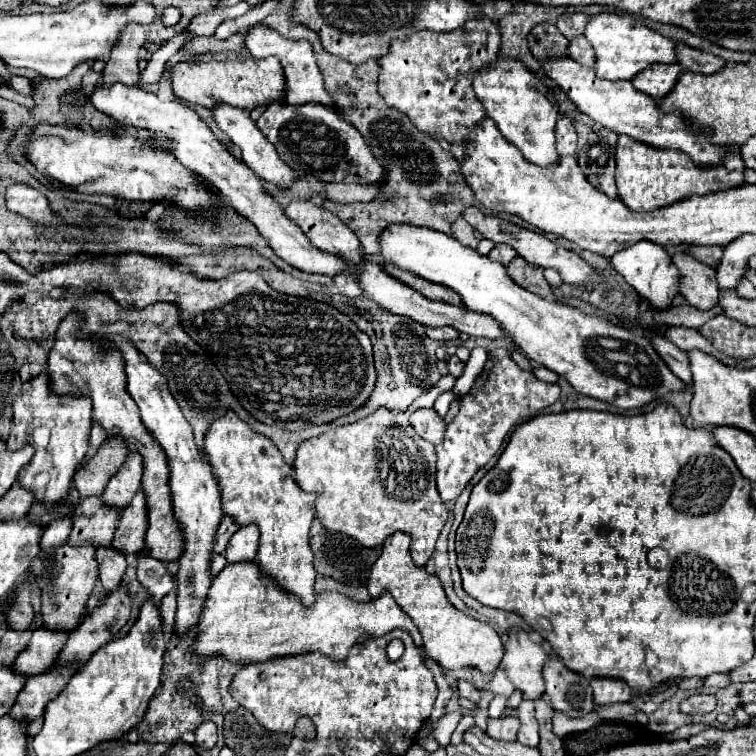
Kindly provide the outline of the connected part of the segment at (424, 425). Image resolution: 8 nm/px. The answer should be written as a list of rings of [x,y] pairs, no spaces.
[[[417,409],[411,413],[409,421],[415,427],[417,435],[423,437],[425,441],[429,441],[433,445],[439,445],[439,441],[443,441],[445,421],[435,409]]]

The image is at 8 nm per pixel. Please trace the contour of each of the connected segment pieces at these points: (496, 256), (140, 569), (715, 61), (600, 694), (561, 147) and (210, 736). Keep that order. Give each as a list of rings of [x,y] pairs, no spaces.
[[[498,244],[489,251],[489,259],[491,261],[499,261],[503,265],[507,265],[513,257],[516,257],[516,251],[507,244]]]
[[[143,551],[137,553],[137,579],[147,587],[155,601],[163,599],[175,589],[175,579],[167,573],[165,563],[147,557]]]
[[[677,43],[675,55],[677,55],[677,63],[681,65],[683,71],[711,75],[725,65],[725,61],[721,57],[715,57],[713,53],[707,53],[707,51],[701,51],[701,49],[687,47],[683,43]]]
[[[593,677],[591,687],[593,687],[595,705],[627,703],[633,695],[631,687],[623,679],[615,679],[615,677]]]
[[[559,117],[555,125],[555,137],[557,137],[557,153],[563,155],[575,155],[577,149],[577,133],[575,125],[569,117]]]
[[[205,721],[195,729],[195,743],[203,749],[211,749],[217,743],[217,727],[213,721]]]

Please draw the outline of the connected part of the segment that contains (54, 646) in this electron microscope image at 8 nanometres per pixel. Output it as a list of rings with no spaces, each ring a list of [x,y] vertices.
[[[35,629],[31,633],[29,645],[17,655],[13,663],[13,673],[21,675],[25,679],[35,677],[49,669],[55,661],[55,653],[65,645],[67,635],[65,633],[47,633],[47,629]]]

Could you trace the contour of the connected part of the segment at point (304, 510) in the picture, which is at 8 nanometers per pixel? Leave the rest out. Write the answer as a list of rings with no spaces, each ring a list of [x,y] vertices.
[[[227,409],[221,417],[213,419],[205,433],[205,453],[219,477],[223,493],[223,511],[239,525],[259,525],[261,539],[255,561],[261,561],[263,573],[277,579],[277,583],[301,597],[305,605],[315,599],[313,583],[313,553],[309,547],[309,529],[315,517],[315,493],[303,491],[295,479],[293,469],[285,463],[275,443],[251,429],[245,421]]]

